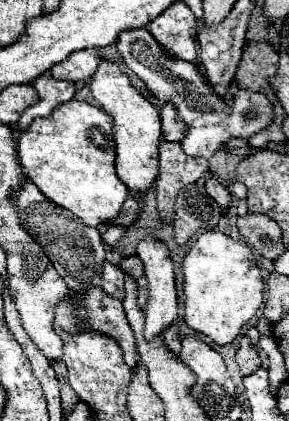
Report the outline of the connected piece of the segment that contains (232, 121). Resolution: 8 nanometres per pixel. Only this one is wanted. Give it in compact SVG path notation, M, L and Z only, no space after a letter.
M145 27L135 29L135 31L123 31L123 35L119 35L117 39L117 53L119 59L139 77L143 79L151 93L161 101L173 101L177 113L183 117L183 121L187 123L187 135L181 141L183 151L187 155L193 157L205 157L211 159L213 153L219 149L221 143L227 143L233 137L241 137L241 139L249 139L251 135L259 133L261 129L267 127L267 123L271 125L273 119L273 105L269 103L269 99L261 93L253 93L253 91L237 91L233 103L229 105L227 101L219 99L211 85L205 81L203 75L199 75L199 67L175 57L169 57L163 53L163 49L159 47L159 43L147 33Z

